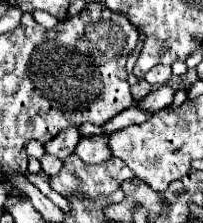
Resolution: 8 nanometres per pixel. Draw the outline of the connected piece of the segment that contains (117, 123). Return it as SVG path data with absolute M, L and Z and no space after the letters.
M133 105L131 109L125 109L123 113L119 113L119 117L107 121L107 125L103 125L103 129L105 129L107 135L111 135L111 133L115 133L115 131L119 131L123 127L129 127L129 125L135 125L135 123L145 123L151 115L153 115L151 111Z

